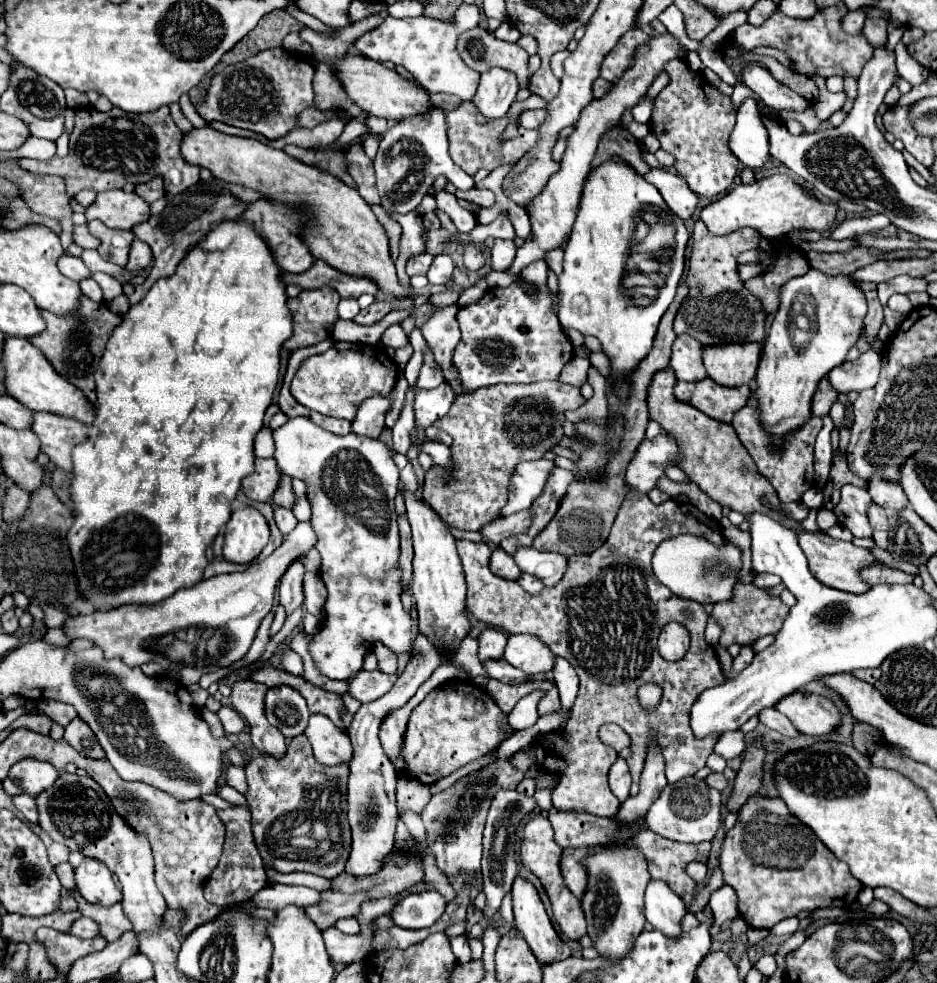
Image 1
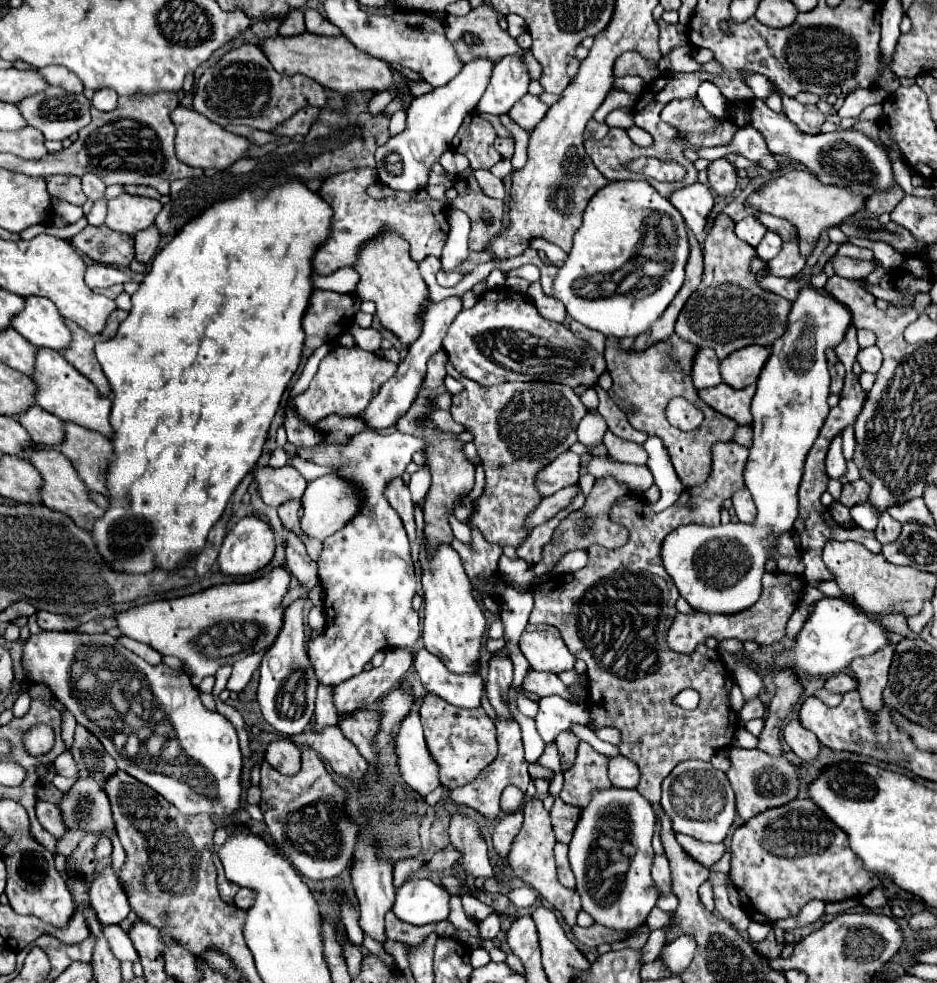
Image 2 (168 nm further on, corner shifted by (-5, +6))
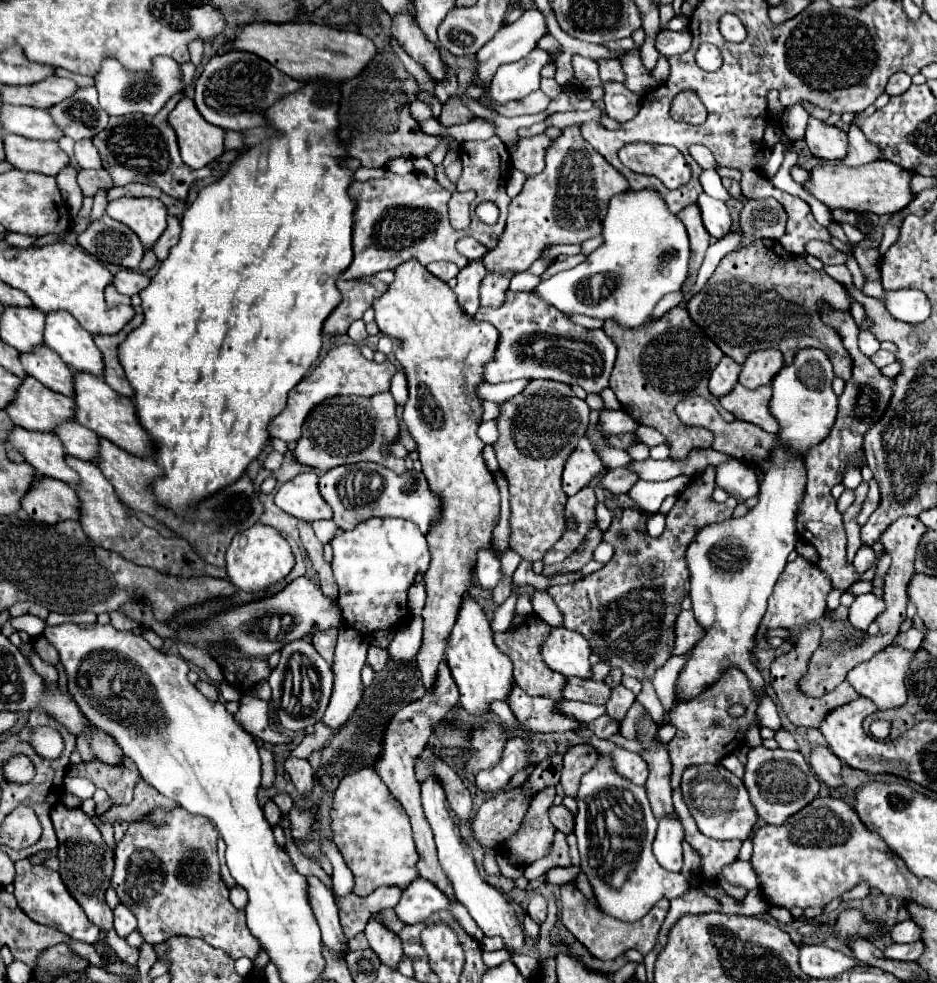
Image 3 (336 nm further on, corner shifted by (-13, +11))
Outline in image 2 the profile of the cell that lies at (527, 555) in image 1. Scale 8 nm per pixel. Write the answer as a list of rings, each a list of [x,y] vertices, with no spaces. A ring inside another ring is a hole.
[[[587,549],[567,553],[567,555],[559,561],[559,565],[553,569],[553,573],[573,573],[573,571],[579,571],[579,569],[583,569],[583,567],[587,565],[587,561],[589,561]]]

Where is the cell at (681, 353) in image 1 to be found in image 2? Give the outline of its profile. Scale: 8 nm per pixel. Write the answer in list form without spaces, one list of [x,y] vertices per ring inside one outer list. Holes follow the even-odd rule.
[[[701,349],[693,363],[693,385],[697,389],[709,389],[723,383],[719,373],[719,359],[713,349]]]

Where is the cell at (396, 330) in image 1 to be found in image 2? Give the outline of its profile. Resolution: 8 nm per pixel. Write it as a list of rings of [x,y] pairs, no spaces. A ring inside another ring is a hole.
[[[351,325],[349,333],[353,335],[357,347],[361,347],[361,349],[365,349],[365,351],[377,351],[377,349],[379,349],[379,343],[381,343],[379,331],[375,331],[375,329],[371,329],[371,327],[369,327],[369,329],[363,329],[363,327],[359,327],[359,325]]]

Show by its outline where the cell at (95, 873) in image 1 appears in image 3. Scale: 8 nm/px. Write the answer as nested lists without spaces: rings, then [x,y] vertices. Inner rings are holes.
[[[117,904],[113,908],[115,914],[115,932],[125,938],[129,932],[133,932],[137,928],[137,920],[133,916],[133,912],[129,912],[129,908],[125,908],[125,904]]]

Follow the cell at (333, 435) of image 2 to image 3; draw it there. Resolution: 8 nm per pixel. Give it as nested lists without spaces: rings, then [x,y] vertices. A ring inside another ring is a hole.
[[[381,392],[371,398],[339,396],[321,402],[311,410],[303,424],[303,436],[299,438],[293,454],[299,462],[327,472],[341,464],[353,462],[377,462],[393,472],[405,474],[405,460],[395,458],[387,452],[387,446],[397,438],[399,420],[395,416],[395,400],[389,392]]]

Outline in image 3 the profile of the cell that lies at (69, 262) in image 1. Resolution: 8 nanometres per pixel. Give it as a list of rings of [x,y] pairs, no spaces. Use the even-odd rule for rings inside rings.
[[[121,268],[113,276],[113,282],[111,284],[117,288],[117,292],[127,294],[127,296],[133,296],[133,294],[141,292],[149,284],[149,276],[147,274],[141,274],[141,272],[135,272],[135,270]]]

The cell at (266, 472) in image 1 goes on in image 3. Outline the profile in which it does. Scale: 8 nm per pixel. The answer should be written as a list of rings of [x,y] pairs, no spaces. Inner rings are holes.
[[[313,472],[307,474],[297,474],[289,482],[285,482],[277,494],[275,494],[275,504],[295,516],[303,518],[307,522],[319,520],[319,518],[331,518],[331,508],[325,504],[317,490],[317,480],[319,476]]]

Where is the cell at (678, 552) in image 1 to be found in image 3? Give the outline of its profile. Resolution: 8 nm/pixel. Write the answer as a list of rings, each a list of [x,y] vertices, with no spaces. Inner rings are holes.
[[[801,348],[793,362],[777,372],[771,380],[773,396],[769,402],[769,410],[779,422],[777,448],[773,454],[765,456],[765,462],[753,466],[759,478],[759,502],[743,518],[729,518],[701,528],[687,548],[691,576],[689,598],[693,600],[693,614],[707,634],[697,642],[689,662],[681,670],[677,692],[689,700],[713,684],[721,670],[735,666],[747,674],[751,688],[759,696],[759,724],[775,732],[781,728],[779,712],[765,692],[763,676],[749,662],[749,654],[757,626],[767,608],[767,598],[787,564],[787,556],[797,544],[797,508],[807,484],[803,456],[809,448],[821,444],[835,424],[837,396],[831,388],[833,378],[831,360],[825,358],[825,352],[819,348]]]

